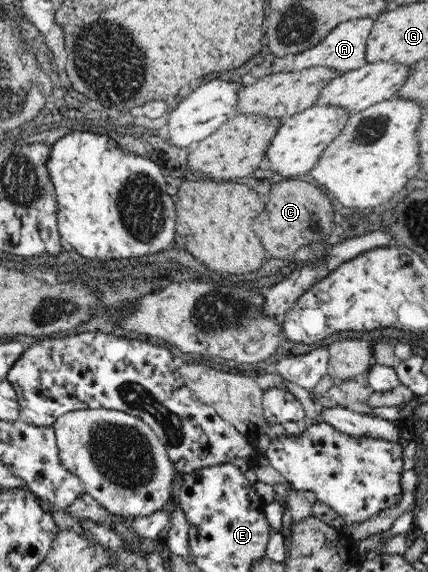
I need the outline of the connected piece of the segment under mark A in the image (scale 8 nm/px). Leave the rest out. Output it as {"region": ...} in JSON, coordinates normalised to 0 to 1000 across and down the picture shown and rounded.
{"region":[[[820,33],[801,38],[780,49],[755,66],[755,72],[741,80],[724,84],[715,91],[701,93],[692,100],[689,124],[727,121],[741,115],[759,115],[759,121],[773,121],[783,128],[801,131],[804,128],[836,122],[853,115],[853,82],[869,47],[871,35]]]}

